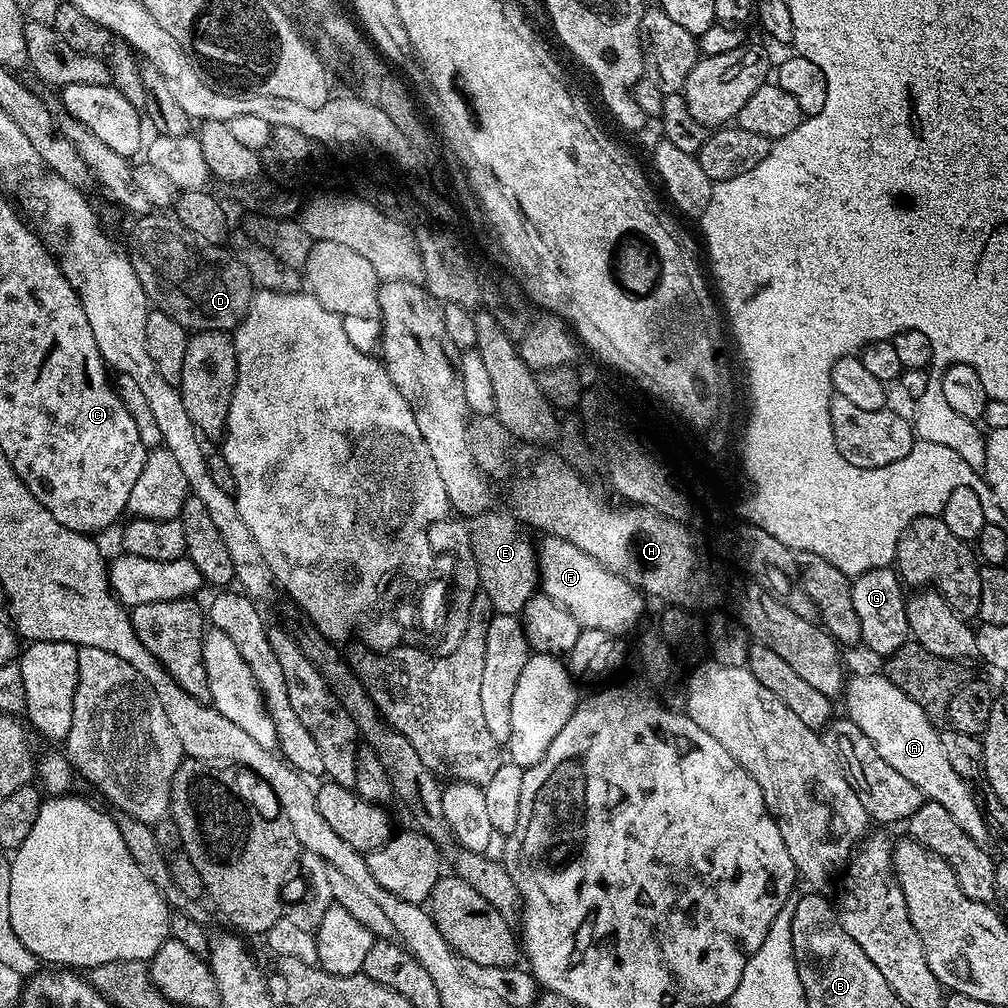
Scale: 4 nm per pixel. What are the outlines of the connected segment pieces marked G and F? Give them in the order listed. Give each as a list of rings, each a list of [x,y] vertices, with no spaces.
[[[895,567],[866,570],[852,580],[854,610],[858,614],[858,626],[862,626],[860,639],[879,658],[893,656],[903,644],[909,643],[908,601],[906,588]]]
[[[541,535],[539,539],[540,544],[538,540],[535,545],[539,591],[546,598],[558,602],[558,606],[562,606],[566,614],[571,614],[581,629],[606,630],[623,637],[624,632],[639,622],[646,603],[640,589],[603,568],[598,561],[590,558],[590,554],[586,554],[586,550],[578,550],[578,546],[574,546],[574,542],[566,542],[566,538]]]

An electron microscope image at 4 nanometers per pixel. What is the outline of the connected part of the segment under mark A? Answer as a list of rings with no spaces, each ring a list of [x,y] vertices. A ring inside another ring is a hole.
[[[883,674],[877,676],[856,676],[847,681],[842,697],[842,703],[848,707],[847,719],[853,720],[870,738],[874,750],[902,774],[902,778],[910,778],[918,790],[927,799],[938,802],[938,806],[944,806],[947,813],[966,830],[970,838],[977,842],[988,840],[988,831],[984,825],[984,819],[980,813],[977,793],[969,781],[964,780],[958,774],[954,774],[954,766],[950,766],[950,758],[946,758],[946,750],[942,750],[940,732],[937,725],[894,682],[890,682]]]

